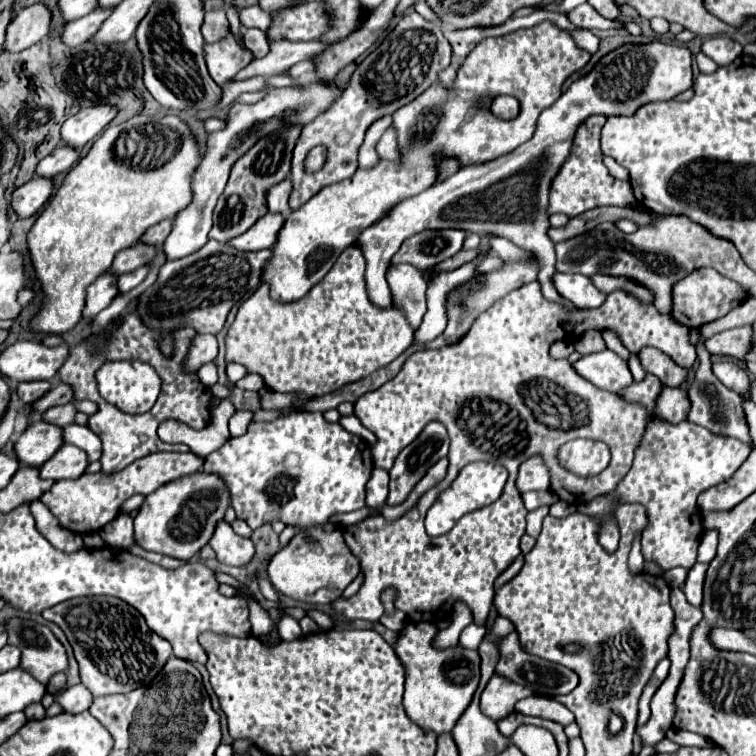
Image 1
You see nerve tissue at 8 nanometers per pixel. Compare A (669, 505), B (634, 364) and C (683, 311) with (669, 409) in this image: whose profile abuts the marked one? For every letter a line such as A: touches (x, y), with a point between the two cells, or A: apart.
A: touches (661, 416)
B: apart
C: apart

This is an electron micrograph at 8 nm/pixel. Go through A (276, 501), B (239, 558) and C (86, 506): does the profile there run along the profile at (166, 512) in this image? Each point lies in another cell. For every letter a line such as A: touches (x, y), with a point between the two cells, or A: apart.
A: touches (223, 482)
B: touches (213, 529)
C: touches (174, 480)

